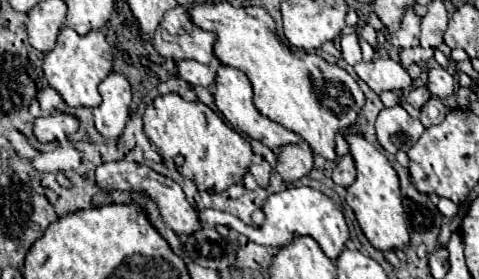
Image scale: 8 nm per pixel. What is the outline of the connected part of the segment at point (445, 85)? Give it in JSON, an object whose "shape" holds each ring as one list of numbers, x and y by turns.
{"shape":[[436,68,428,72,428,90,436,98,448,98,456,92,456,78,448,74,444,68]]}

